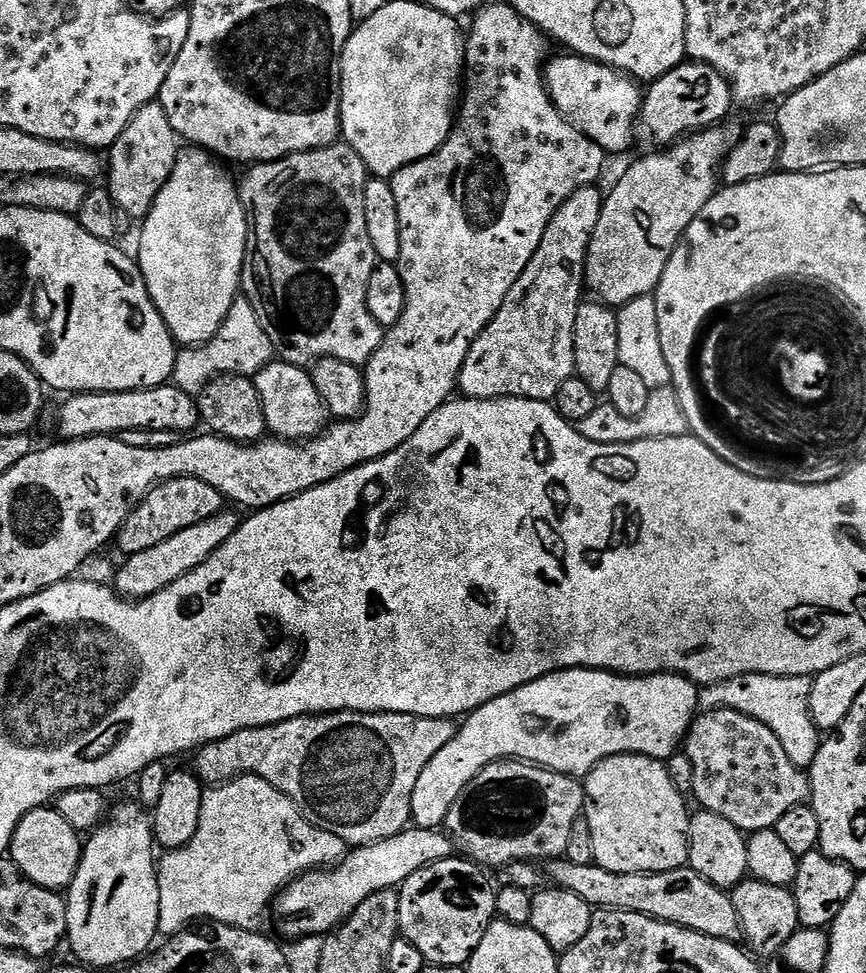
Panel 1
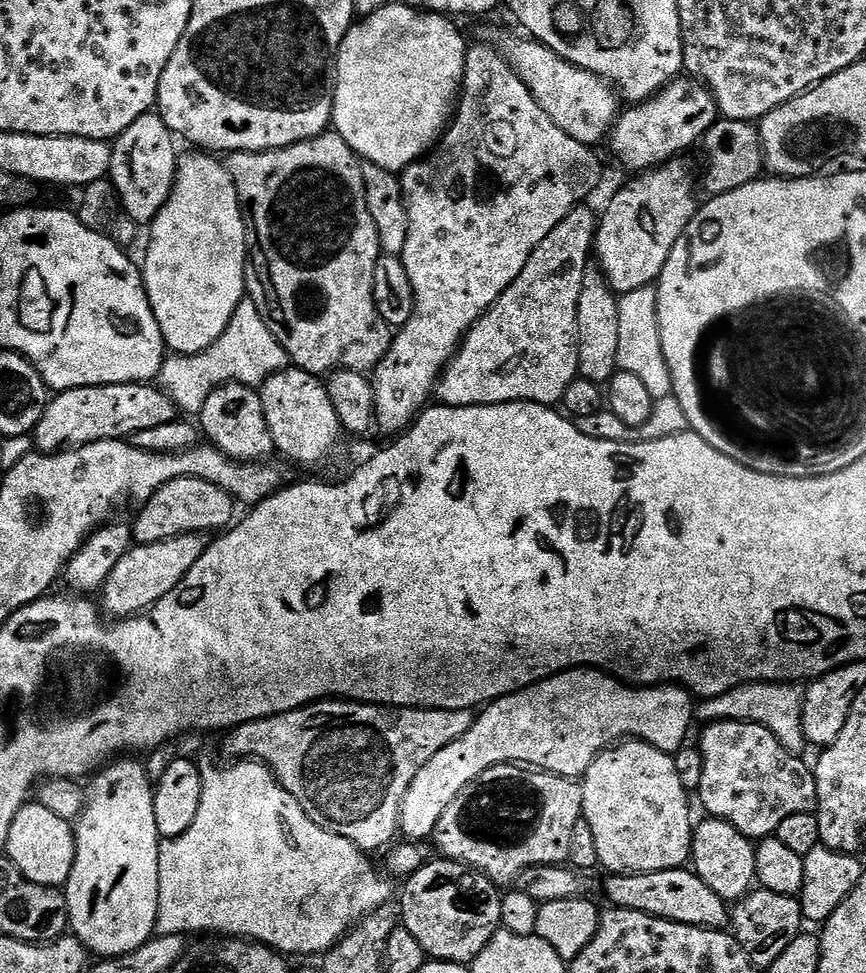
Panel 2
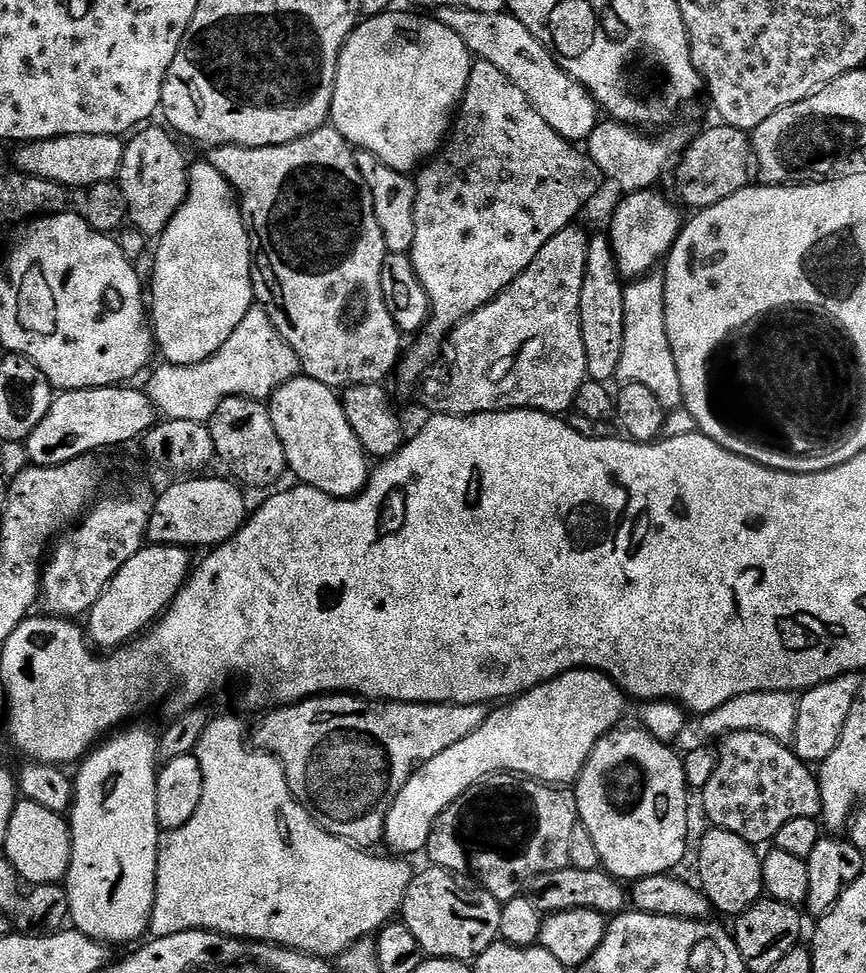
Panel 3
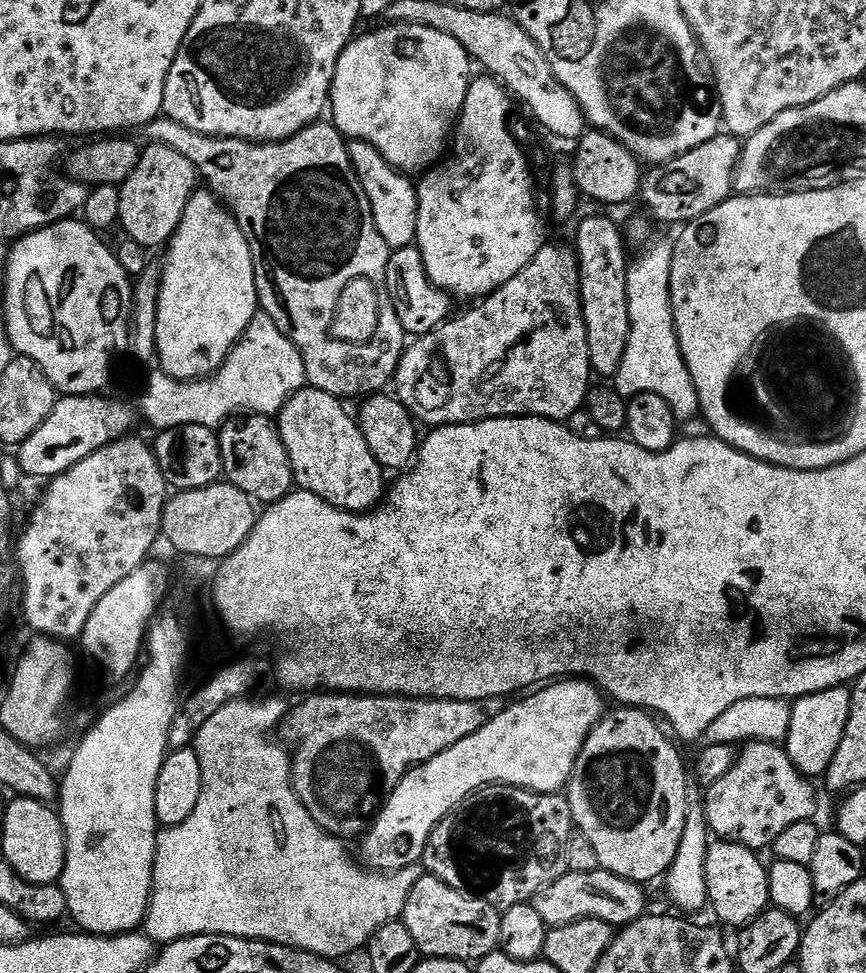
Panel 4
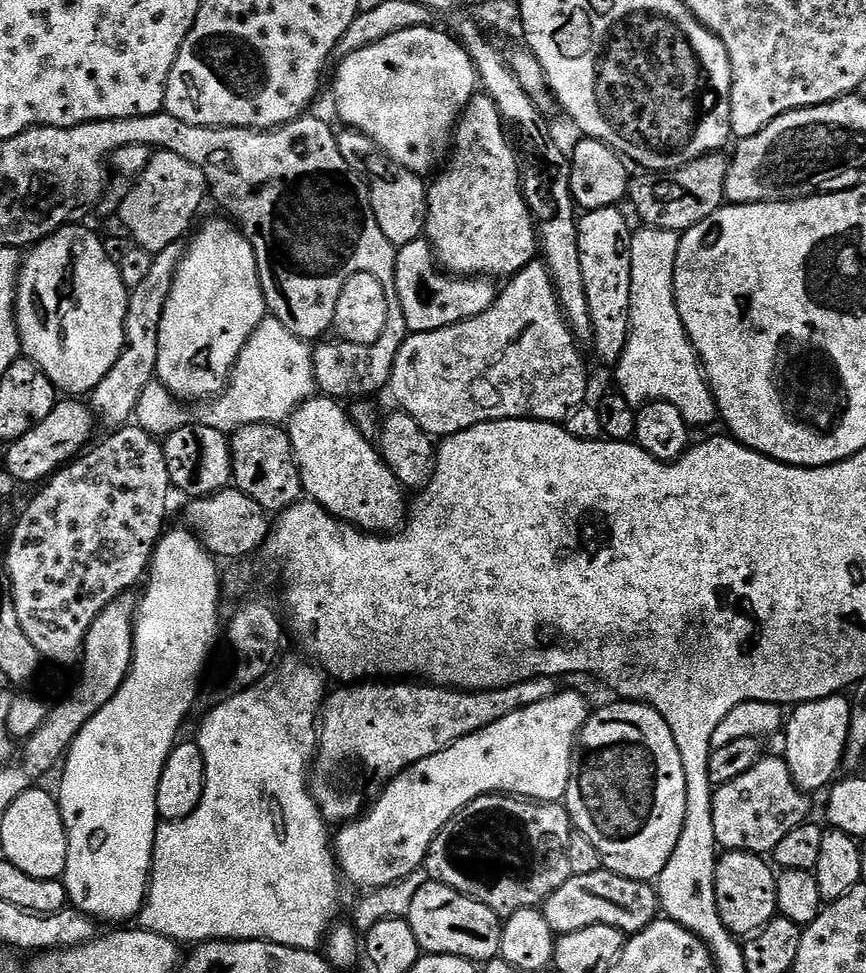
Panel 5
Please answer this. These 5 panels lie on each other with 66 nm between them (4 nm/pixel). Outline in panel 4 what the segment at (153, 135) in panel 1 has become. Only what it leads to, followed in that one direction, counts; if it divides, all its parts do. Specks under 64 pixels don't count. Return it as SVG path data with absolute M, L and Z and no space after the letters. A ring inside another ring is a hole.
M149 143L140 153L140 161L134 166L134 172L130 178L126 178L124 184L119 185L120 190L120 223L121 229L128 231L128 236L136 244L144 248L156 248L167 245L175 232L180 218L184 213L188 200L198 188L198 173L196 167L190 162L190 158L182 158L178 150L172 150L165 144Z

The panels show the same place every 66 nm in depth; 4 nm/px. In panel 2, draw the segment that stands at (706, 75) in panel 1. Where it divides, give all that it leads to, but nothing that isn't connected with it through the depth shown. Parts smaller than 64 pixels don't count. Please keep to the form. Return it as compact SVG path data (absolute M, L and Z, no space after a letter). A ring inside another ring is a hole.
M677 78L639 106L621 111L610 133L612 152L632 174L643 174L685 155L687 148L701 143L720 116L720 107L703 83Z

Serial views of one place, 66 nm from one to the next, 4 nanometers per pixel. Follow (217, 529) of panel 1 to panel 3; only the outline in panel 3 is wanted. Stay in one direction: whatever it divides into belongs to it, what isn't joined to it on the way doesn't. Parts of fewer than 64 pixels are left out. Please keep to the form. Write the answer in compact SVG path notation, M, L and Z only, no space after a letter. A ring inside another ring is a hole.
M148 544L140 548L106 586L102 598L86 614L86 632L100 650L115 650L132 643L152 627L169 608L190 575L194 560L179 544Z

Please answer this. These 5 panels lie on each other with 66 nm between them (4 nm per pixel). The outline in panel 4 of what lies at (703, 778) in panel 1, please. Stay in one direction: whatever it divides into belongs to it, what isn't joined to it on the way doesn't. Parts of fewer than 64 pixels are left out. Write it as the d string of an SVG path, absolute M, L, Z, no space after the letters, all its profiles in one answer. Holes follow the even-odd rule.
M749 742L739 749L734 766L726 778L718 778L703 793L704 817L713 837L733 840L753 850L771 849L772 843L794 822L815 817L816 788L790 762L787 751L779 744Z

